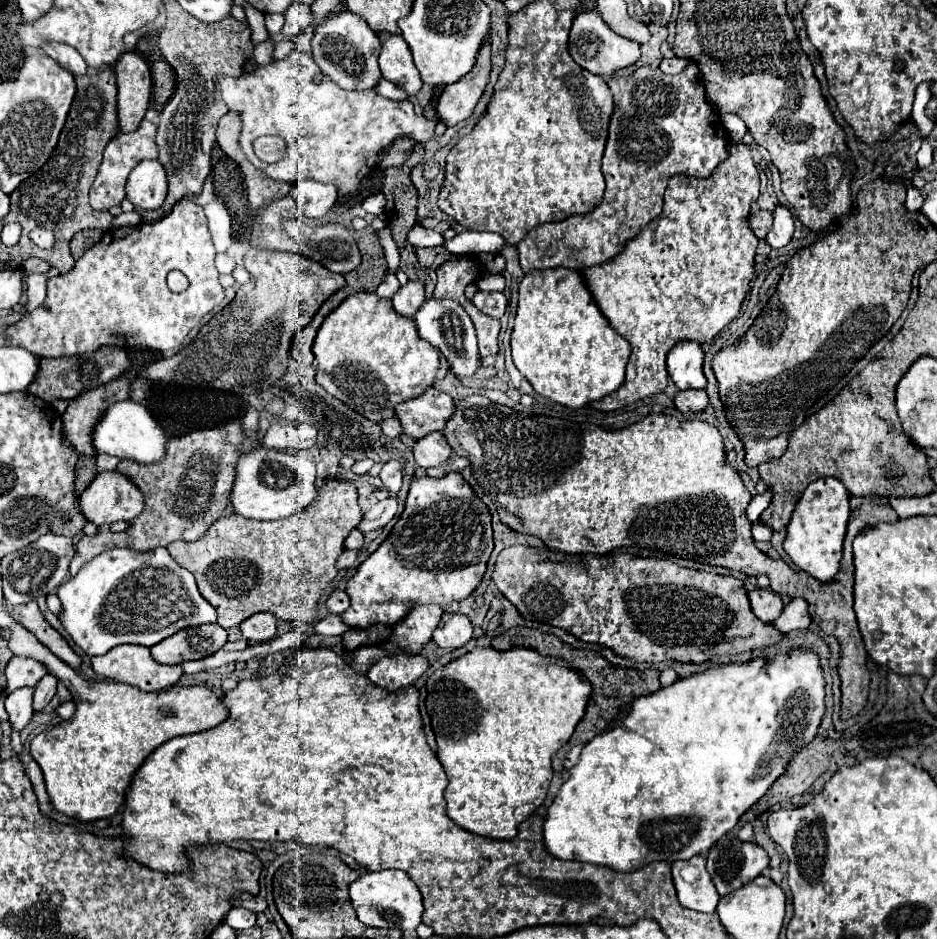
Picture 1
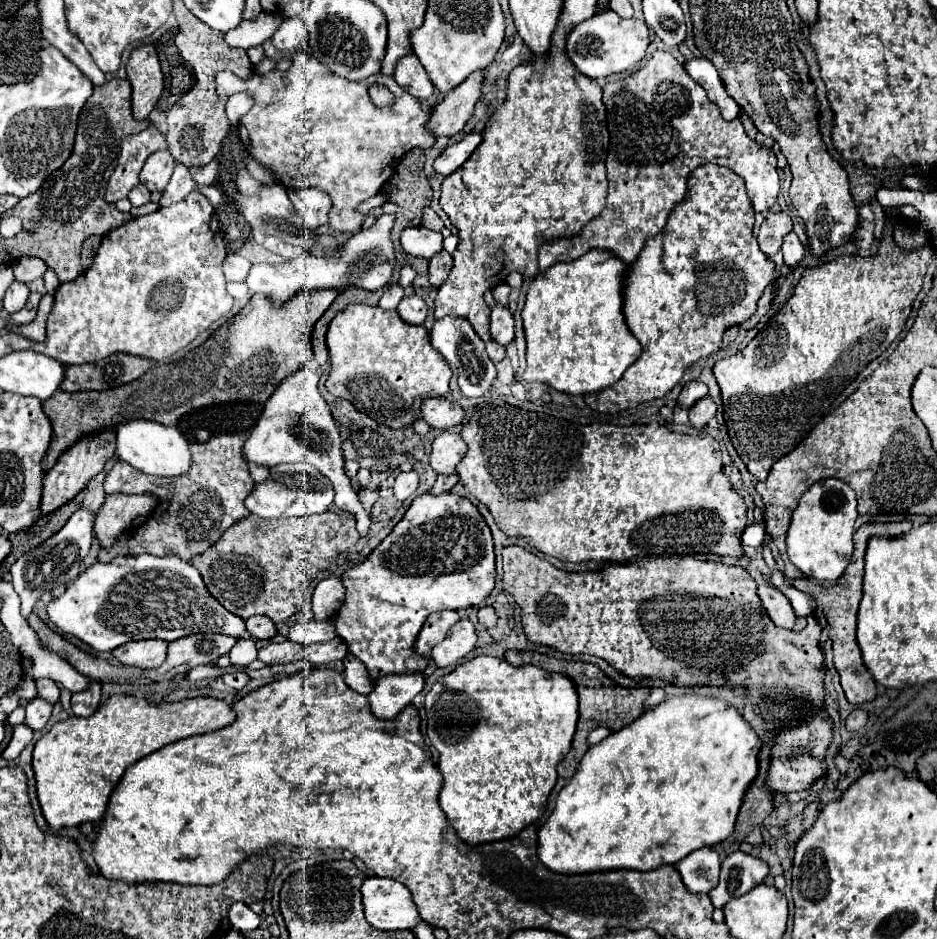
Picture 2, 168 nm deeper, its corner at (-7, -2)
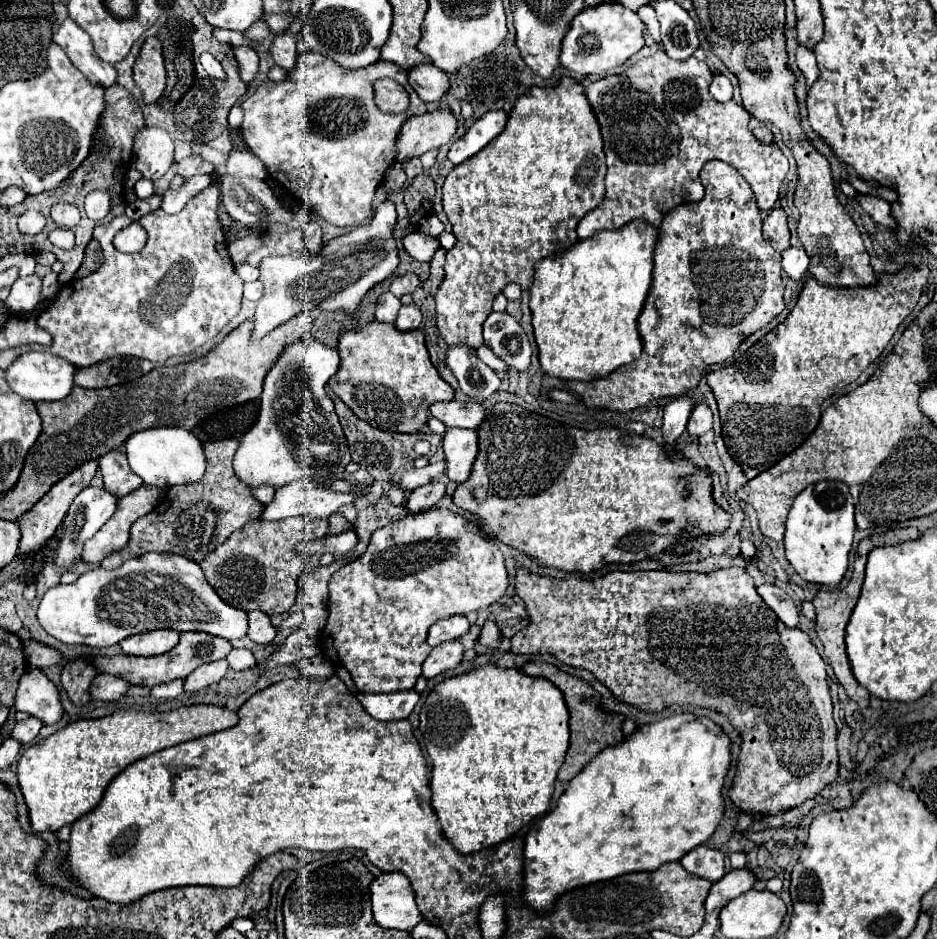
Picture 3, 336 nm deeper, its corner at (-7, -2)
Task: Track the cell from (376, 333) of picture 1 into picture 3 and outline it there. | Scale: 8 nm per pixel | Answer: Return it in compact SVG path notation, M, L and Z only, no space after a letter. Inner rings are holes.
M372 321L360 329L344 331L338 343L340 369L328 381L330 389L372 427L394 433L418 433L428 421L428 407L436 401L452 401L454 389L430 363L424 333L398 331L394 325Z

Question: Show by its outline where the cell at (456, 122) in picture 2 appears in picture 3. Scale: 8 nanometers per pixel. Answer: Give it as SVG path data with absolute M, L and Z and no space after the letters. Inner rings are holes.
M448 109L408 117L396 139L396 161L408 161L430 149L440 149L452 139L456 127L458 121Z

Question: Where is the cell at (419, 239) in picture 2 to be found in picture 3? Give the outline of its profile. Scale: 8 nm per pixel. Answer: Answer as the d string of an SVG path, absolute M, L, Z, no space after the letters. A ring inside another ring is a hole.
M414 231L404 237L404 249L412 259L428 263L432 259L432 255L440 249L440 243L430 235Z

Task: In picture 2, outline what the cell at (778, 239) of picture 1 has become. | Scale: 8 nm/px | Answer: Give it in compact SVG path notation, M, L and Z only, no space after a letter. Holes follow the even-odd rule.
M794 231L784 237L782 253L784 253L786 265L790 265L790 267L794 267L794 265L798 265L798 263L802 261L802 257L804 257L804 247L802 247L802 243L800 243L800 239L798 239L798 235L796 235Z

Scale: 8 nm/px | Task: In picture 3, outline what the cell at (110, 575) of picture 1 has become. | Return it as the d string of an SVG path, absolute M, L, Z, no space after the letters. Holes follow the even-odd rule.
M146 553L128 559L114 571L94 567L82 573L74 583L58 583L42 597L38 623L48 635L62 643L90 647L110 647L130 635L166 627L204 631L228 641L244 637L248 629L246 613L226 605L218 597L208 585L200 565L172 553Z

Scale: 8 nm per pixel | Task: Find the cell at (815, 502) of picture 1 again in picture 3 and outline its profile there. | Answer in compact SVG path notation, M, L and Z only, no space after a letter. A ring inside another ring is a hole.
M840 481L812 483L794 499L788 513L784 533L786 559L804 581L838 587L848 569L854 531L854 503L848 485Z

